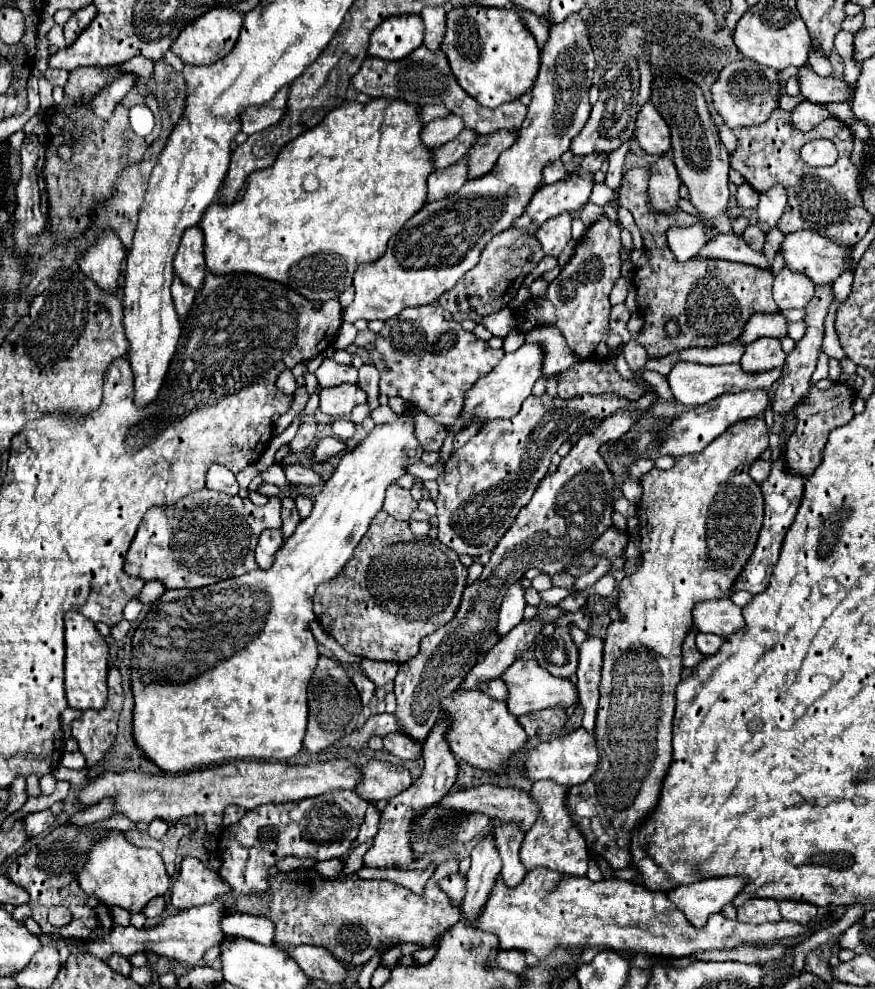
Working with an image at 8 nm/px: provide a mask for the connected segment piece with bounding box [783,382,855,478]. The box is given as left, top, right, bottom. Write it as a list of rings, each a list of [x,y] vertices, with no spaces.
[[[835,382],[827,390],[819,390],[817,386],[811,386],[807,398],[803,398],[803,402],[797,402],[795,410],[793,410],[797,426],[795,426],[795,432],[789,436],[789,440],[785,444],[785,452],[783,452],[787,472],[799,474],[803,478],[809,478],[813,474],[815,466],[821,462],[821,452],[827,444],[831,430],[847,424],[853,418],[853,414],[855,414],[851,408],[853,400],[855,400],[855,392],[847,384]]]

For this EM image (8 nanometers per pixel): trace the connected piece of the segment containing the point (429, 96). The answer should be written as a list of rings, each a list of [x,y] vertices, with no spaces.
[[[419,46],[407,58],[401,58],[397,62],[369,56],[363,62],[361,70],[353,76],[353,84],[359,92],[369,94],[371,98],[395,98],[395,100],[403,100],[409,104],[417,104],[417,106],[427,106],[431,102],[443,104],[451,110],[451,114],[463,118],[465,128],[471,128],[477,134],[477,138],[493,134],[497,130],[517,132],[523,118],[527,116],[527,106],[523,106],[519,100],[509,102],[507,106],[499,106],[499,110],[487,110],[485,106],[479,106],[479,102],[475,102],[459,86],[455,74],[451,72],[451,66],[449,66],[445,52],[443,50],[431,52],[425,46]]]

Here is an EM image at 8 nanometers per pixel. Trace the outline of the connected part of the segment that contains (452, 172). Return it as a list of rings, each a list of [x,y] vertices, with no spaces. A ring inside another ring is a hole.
[[[463,158],[459,164],[451,168],[433,170],[427,180],[427,204],[451,198],[465,182],[467,182],[467,164],[463,162]]]

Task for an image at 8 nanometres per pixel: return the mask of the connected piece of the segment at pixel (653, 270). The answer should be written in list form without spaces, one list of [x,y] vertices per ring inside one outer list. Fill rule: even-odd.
[[[635,166],[629,172],[623,174],[621,192],[619,192],[619,206],[627,208],[641,234],[645,248],[649,252],[649,262],[635,270],[633,284],[637,288],[637,304],[639,312],[645,320],[643,328],[639,330],[637,342],[645,346],[651,342],[653,346],[653,358],[667,356],[671,352],[679,352],[685,348],[711,348],[717,344],[731,344],[735,342],[743,332],[745,324],[755,312],[763,314],[775,314],[779,306],[773,300],[771,286],[773,286],[773,274],[749,266],[749,264],[737,264],[727,260],[695,260],[689,262],[675,262],[667,240],[665,230],[667,226],[691,226],[697,222],[695,216],[687,212],[673,212],[673,214],[651,214],[647,206],[647,182],[651,178],[651,170],[647,166]],[[669,320],[675,320],[681,328],[681,334],[669,336],[665,326]]]

